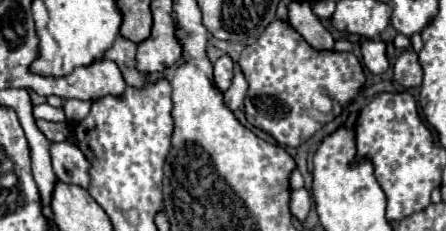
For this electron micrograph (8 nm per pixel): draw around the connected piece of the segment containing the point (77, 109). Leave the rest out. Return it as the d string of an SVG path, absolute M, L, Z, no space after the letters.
M66 100L63 105L66 121L69 123L79 122L89 114L91 106L91 101Z

